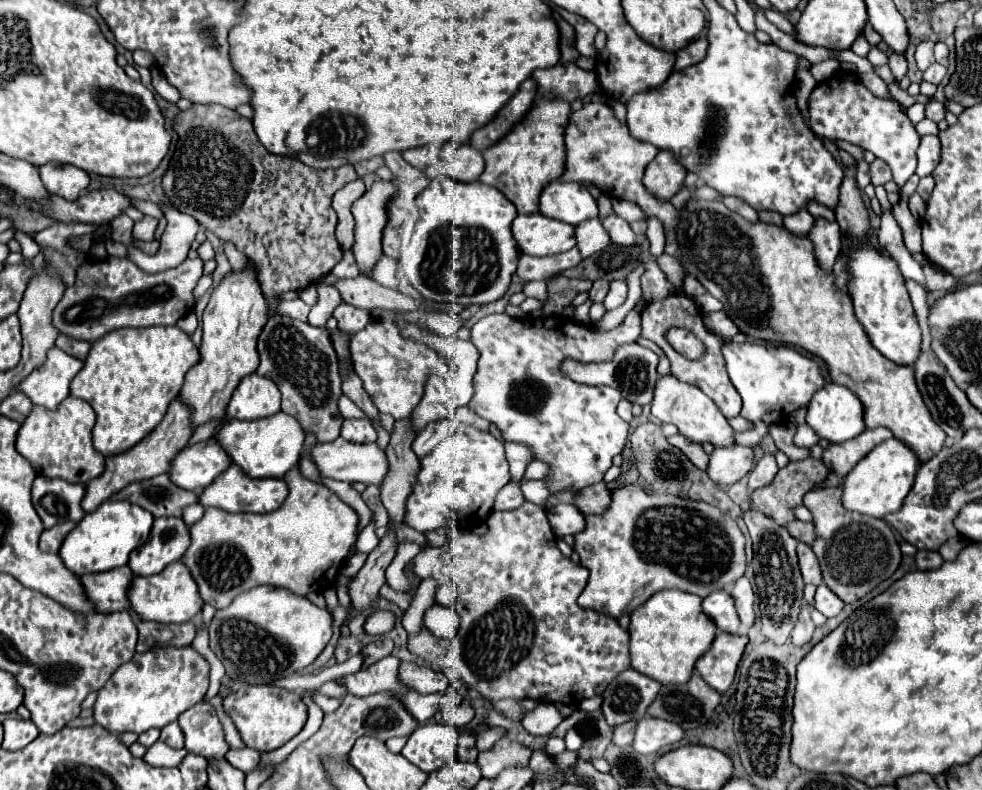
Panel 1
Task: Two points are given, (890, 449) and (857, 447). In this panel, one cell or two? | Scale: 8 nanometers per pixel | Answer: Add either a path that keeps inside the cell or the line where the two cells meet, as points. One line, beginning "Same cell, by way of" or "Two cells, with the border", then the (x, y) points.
Two cells, with the border (844, 478), (864, 456), (867, 456), (878, 444), (884, 442), (887, 437)

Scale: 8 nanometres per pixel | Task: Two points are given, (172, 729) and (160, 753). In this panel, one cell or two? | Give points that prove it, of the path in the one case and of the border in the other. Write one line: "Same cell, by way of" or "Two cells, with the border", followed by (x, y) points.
Two cells, with the border (159, 741), (161, 741), (164, 744), (167, 744), (167, 746), (170, 746), (171, 748), (175, 748), (175, 750), (180, 750), (180, 748), (185, 747)

